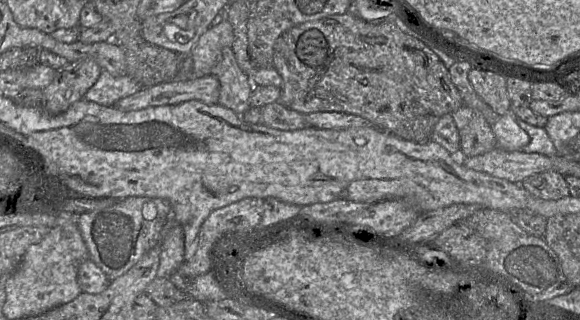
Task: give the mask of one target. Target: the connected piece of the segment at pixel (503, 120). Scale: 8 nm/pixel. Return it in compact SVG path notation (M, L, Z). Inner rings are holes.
M510 109L498 117L492 125L498 148L506 151L522 151L522 148L529 143L528 133L517 124L515 118L516 115Z

